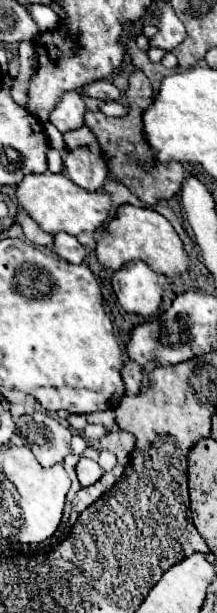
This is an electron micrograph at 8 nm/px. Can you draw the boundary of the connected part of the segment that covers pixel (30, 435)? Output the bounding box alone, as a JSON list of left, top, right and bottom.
[16,413,72,467]

